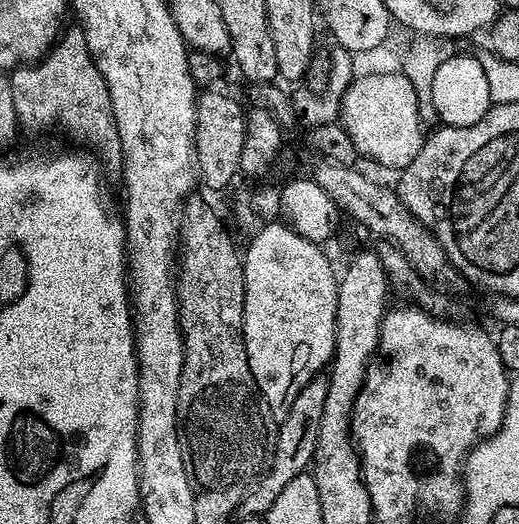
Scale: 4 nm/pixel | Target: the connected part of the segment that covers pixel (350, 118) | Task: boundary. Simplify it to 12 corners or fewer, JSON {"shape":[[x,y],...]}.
{"shape":[[404,72],[356,76],[339,121],[358,156],[395,171],[425,140]]}

